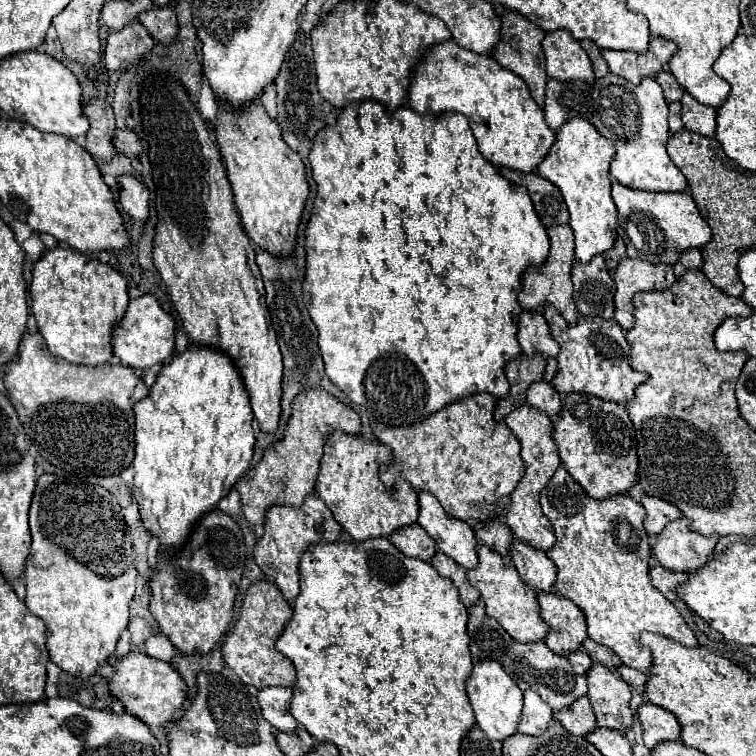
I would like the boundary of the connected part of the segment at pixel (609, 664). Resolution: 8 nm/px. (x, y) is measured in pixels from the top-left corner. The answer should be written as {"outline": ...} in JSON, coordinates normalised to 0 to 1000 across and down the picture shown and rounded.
{"outline":[[[775,844],[775,847],[770,849],[770,857],[780,865],[783,876],[791,876],[791,878],[802,881],[802,884],[804,884],[804,886],[810,886],[810,889],[815,889],[815,886],[817,886],[817,881],[823,878],[823,876],[820,876],[820,870],[817,870],[810,860],[804,860],[802,854],[788,852],[788,849],[786,849],[786,847],[780,847],[780,844]]]}

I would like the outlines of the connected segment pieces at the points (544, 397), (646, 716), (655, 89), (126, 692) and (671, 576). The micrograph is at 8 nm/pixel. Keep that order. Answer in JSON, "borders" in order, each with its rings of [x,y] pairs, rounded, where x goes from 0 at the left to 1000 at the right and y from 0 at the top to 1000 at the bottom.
{"borders":[[[[706,505],[701,508],[701,513],[696,516],[696,532],[706,540],[720,542],[730,556],[738,553],[741,545],[741,521],[730,513],[730,508],[725,505]]],[[[852,929],[844,937],[844,952],[849,958],[849,976],[857,989],[876,979],[899,979],[899,960],[892,947],[886,947],[878,937],[865,934],[862,929]]],[[[802,98],[799,103],[791,103],[786,108],[786,119],[783,119],[783,132],[786,132],[786,148],[780,161],[788,167],[788,172],[807,183],[815,193],[815,204],[812,212],[807,217],[807,230],[825,246],[841,249],[841,251],[857,251],[857,254],[902,254],[907,251],[907,235],[902,233],[902,228],[892,220],[892,214],[886,212],[884,201],[881,201],[881,188],[886,180],[884,172],[884,138],[876,127],[876,116],[868,108],[865,101],[854,101],[847,106],[844,114],[836,114],[831,106],[812,101],[812,98]]],[[[172,862],[164,870],[159,870],[148,884],[151,892],[143,897],[146,918],[164,931],[164,939],[169,944],[180,947],[193,960],[212,963],[220,955],[228,955],[233,950],[233,942],[241,939],[249,921],[246,905],[222,876],[198,870],[188,862]]],[[[860,743],[860,767],[862,772],[886,794],[894,794],[894,775],[907,767],[907,757],[889,757],[873,749],[870,743]]]]}

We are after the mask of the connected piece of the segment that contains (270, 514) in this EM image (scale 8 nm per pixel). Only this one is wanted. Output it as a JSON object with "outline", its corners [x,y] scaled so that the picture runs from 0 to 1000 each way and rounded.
{"outline":[[[407,653],[399,664],[399,669],[357,669],[352,677],[352,690],[349,690],[349,706],[339,712],[336,720],[336,741],[344,749],[344,754],[365,770],[370,783],[381,796],[394,788],[397,775],[394,775],[394,743],[399,730],[410,720],[421,717],[442,717],[447,714],[452,698],[442,688],[439,677],[418,653]]]}

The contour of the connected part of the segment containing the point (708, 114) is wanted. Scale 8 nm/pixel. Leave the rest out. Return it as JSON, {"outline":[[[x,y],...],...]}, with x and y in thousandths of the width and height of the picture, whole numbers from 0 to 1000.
{"outline":[[[905,122],[902,132],[902,161],[910,172],[929,177],[929,180],[944,180],[944,167],[947,167],[947,143],[931,140],[921,135],[910,122]]]}

